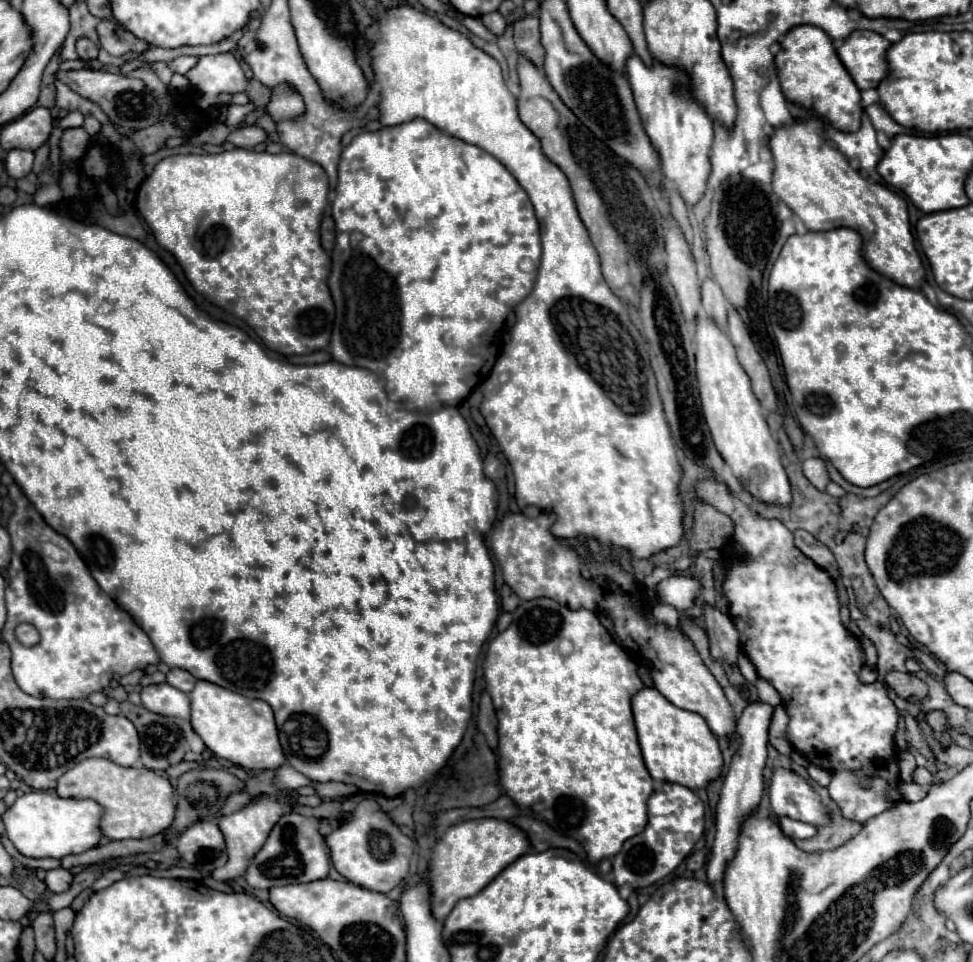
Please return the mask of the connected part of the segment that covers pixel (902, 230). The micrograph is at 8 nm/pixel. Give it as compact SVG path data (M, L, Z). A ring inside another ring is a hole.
M796 120L776 128L770 136L770 150L776 164L772 190L792 208L808 230L840 226L856 230L862 236L862 258L872 270L904 288L922 288L924 266L910 232L906 200L886 186L862 178L840 150L826 144L820 120ZM834 168L838 168L838 188L832 182Z

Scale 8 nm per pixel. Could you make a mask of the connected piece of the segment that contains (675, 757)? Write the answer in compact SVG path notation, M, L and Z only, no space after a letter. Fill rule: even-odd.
M646 686L632 696L632 714L634 714L634 722L636 722L636 730L638 730L638 742L642 748L642 756L644 756L646 768L654 780L676 782L676 784L682 784L682 786L688 786L694 790L694 788L706 786L708 780L712 780L720 774L722 752L718 748L718 740L714 738L706 720L700 714L674 706L656 688L646 688Z

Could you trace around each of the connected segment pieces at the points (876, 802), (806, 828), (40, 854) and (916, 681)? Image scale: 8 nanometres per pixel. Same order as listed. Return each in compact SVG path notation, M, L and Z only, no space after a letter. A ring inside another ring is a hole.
M846 772L832 774L832 782L828 784L830 798L838 804L842 816L860 824L874 814L882 814L894 804L884 798L886 790L888 786L882 782L882 778L874 778L870 788L862 788L858 782L854 782L854 774Z
M792 824L792 830L788 830L788 834L792 834L792 838L812 838L814 836L814 826L812 824Z
M36 790L18 796L16 802L4 810L2 824L6 836L16 846L16 850L30 858L64 858L68 854L82 854L98 846L102 832L98 820L102 816L102 806L94 800L72 800L60 798L56 792Z
M890 672L884 682L886 682L886 686L894 688L898 696L908 698L912 702L918 702L928 694L928 686L920 678L916 678L914 674L908 674L908 672Z

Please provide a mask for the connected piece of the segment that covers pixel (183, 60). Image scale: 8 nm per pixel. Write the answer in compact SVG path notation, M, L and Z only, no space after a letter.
M180 56L174 62L170 62L170 68L176 74L186 74L188 70L192 70L196 66L196 62L198 62L198 58L194 58L194 56Z

